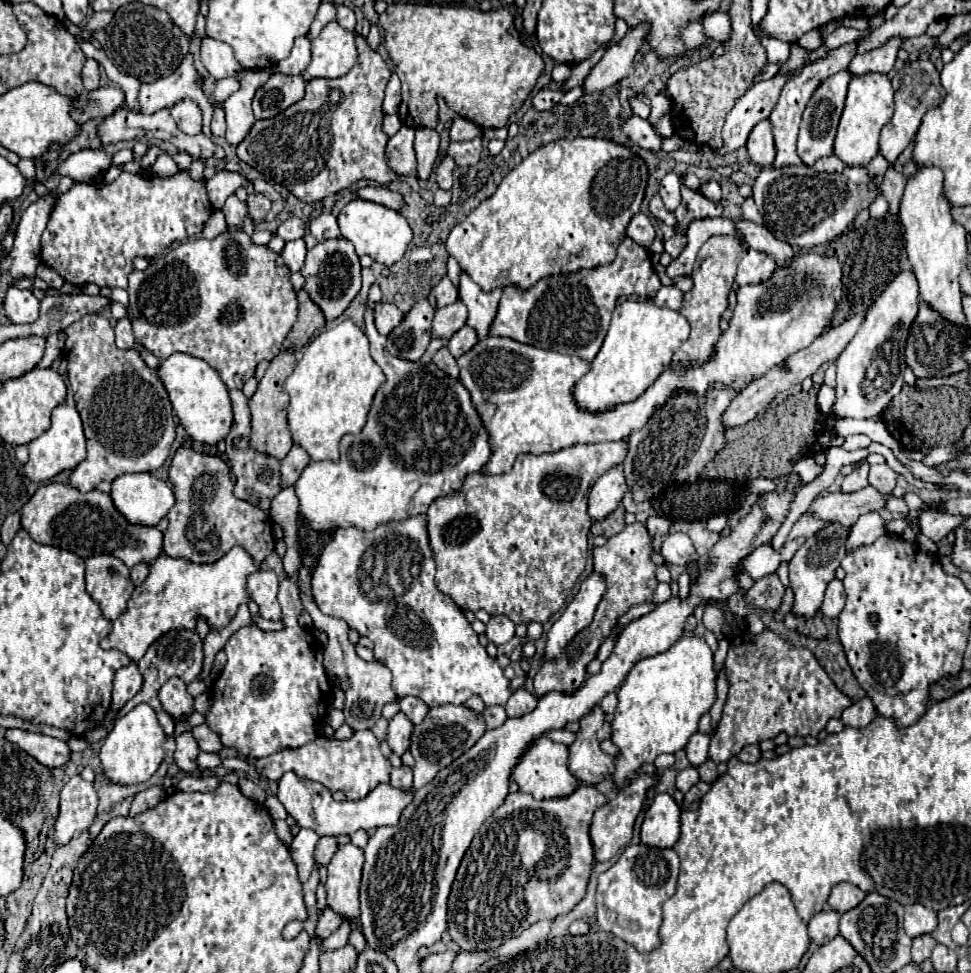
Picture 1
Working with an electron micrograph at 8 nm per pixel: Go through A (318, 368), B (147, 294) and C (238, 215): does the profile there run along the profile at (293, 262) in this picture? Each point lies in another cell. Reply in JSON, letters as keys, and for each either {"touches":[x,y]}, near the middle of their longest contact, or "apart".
{"A":"apart","B":{"touches":[281,265]},"C":"apart"}

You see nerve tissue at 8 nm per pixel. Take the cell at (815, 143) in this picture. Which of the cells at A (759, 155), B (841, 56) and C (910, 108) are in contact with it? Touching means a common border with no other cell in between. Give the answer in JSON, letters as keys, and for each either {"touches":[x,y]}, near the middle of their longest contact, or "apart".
{"A":"apart","B":{"touches":[804,109]},"C":"apart"}

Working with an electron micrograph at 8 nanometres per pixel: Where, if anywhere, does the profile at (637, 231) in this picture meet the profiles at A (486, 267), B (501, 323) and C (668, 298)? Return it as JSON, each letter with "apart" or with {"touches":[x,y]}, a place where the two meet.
{"A":{"touches":[629,222]},"B":{"touches":[636,243]},"C":"apart"}

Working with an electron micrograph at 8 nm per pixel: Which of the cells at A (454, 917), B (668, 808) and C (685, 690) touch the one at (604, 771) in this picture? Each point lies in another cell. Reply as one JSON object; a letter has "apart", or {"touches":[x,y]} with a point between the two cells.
{"A":{"touches":[587,784]},"B":"apart","C":{"touches":[614,766]}}

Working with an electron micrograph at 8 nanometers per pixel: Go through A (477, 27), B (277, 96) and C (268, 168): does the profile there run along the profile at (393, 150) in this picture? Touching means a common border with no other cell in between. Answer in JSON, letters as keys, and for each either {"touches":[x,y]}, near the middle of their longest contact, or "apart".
{"A":{"touches":[408,126]},"B":"apart","C":{"touches":[386,161]}}

